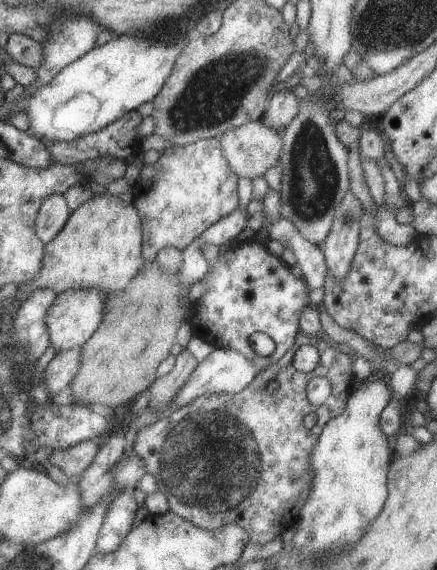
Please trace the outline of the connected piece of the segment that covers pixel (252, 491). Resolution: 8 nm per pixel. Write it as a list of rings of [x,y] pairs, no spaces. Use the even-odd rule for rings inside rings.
[[[297,332],[293,345],[275,363],[258,370],[247,387],[233,394],[217,392],[197,396],[153,425],[136,430],[132,451],[139,455],[146,472],[154,477],[157,491],[167,499],[169,511],[207,531],[215,531],[227,524],[239,525],[247,533],[251,545],[265,545],[295,523],[299,517],[297,513],[309,493],[306,485],[311,481],[311,471],[308,471],[311,467],[311,449],[327,421],[343,413],[347,407],[347,398],[353,391],[351,387],[354,382],[351,373],[353,355],[338,352],[331,343],[316,343],[319,363],[313,371],[297,371],[291,365],[293,352],[310,341],[311,335]],[[317,376],[325,377],[331,387],[321,406],[311,404],[305,395],[305,385]],[[271,381],[276,382],[278,387],[269,392],[266,386]],[[308,413],[317,416],[315,425],[310,429],[303,427],[303,417]]]

